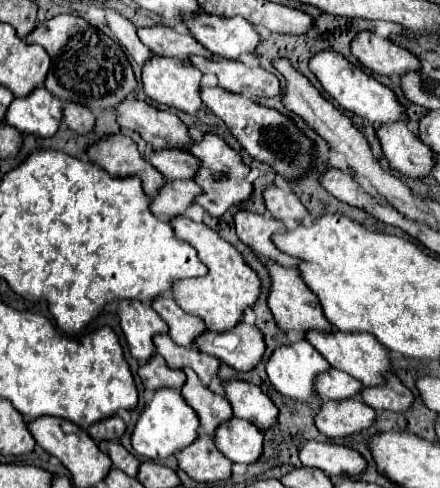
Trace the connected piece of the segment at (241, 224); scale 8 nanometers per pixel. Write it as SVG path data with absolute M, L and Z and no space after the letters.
M238 212L234 216L238 238L250 246L254 252L258 252L262 258L272 260L284 268L298 268L300 260L292 258L288 254L282 254L274 242L274 232L286 232L286 226L276 218L266 218L254 212Z

